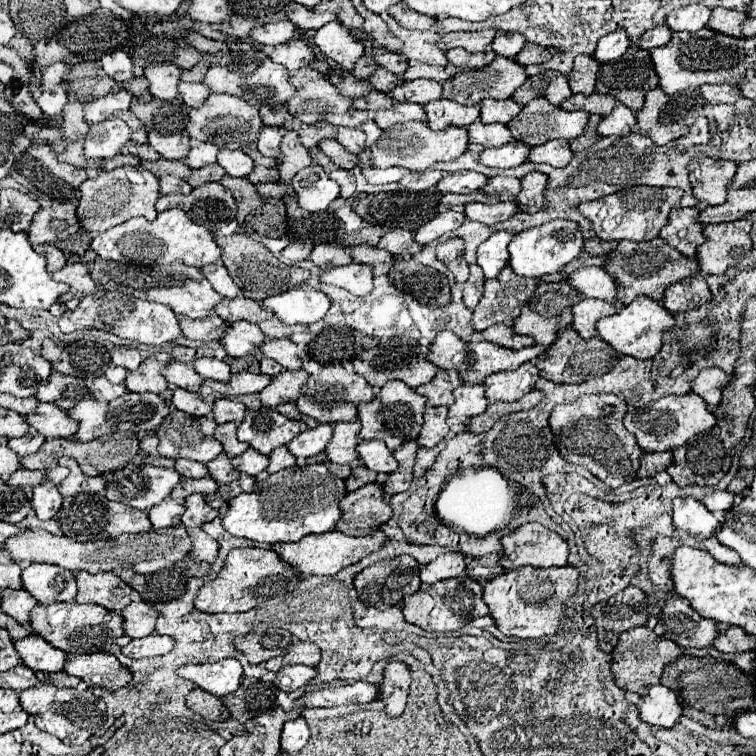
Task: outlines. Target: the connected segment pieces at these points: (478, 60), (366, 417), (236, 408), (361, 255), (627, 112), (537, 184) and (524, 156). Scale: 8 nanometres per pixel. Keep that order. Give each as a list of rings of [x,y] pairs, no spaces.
[[[452,48],[446,52],[446,58],[450,64],[458,66],[458,68],[482,68],[486,64],[490,64],[490,60],[496,54],[492,50],[484,50],[484,52],[468,52],[464,48]]]
[[[400,380],[388,382],[384,388],[376,392],[376,398],[368,404],[362,404],[360,408],[360,438],[376,438],[386,442],[390,450],[396,450],[400,444],[418,438],[422,424],[424,424],[424,410],[426,410],[426,398],[420,396],[414,388]]]
[[[218,398],[212,414],[216,424],[224,424],[224,422],[242,422],[246,412],[248,408],[242,402],[236,402],[232,398]]]
[[[370,244],[354,246],[348,252],[352,254],[354,262],[362,262],[362,264],[370,264],[372,268],[380,268],[380,274],[388,274],[396,262],[396,256],[392,256],[388,250],[380,250]]]
[[[618,104],[616,110],[612,110],[610,116],[604,116],[604,120],[598,124],[600,136],[628,136],[636,130],[636,126],[636,112],[624,104]]]
[[[530,172],[522,178],[522,190],[516,196],[518,208],[522,212],[538,212],[546,204],[548,176],[542,172]]]
[[[514,140],[512,144],[484,150],[480,154],[480,162],[494,168],[514,168],[514,166],[524,164],[528,160],[528,154],[530,154],[530,146],[520,140]]]

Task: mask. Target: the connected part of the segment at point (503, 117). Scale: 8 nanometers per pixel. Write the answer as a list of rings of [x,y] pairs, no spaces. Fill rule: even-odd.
[[[508,98],[508,100],[482,100],[480,108],[482,108],[480,120],[484,124],[492,124],[492,122],[508,124],[522,110],[522,106],[518,102],[514,102],[512,98]]]

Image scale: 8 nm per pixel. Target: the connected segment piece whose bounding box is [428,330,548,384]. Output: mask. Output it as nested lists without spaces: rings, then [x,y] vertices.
[[[444,330],[436,336],[434,344],[430,346],[428,360],[432,360],[432,364],[436,364],[438,368],[458,370],[466,384],[484,384],[486,376],[490,376],[494,372],[502,372],[502,370],[516,370],[524,362],[532,362],[538,356],[542,356],[546,350],[548,348],[540,346],[540,344],[532,344],[532,346],[526,346],[526,348],[520,348],[520,350],[512,350],[512,348],[502,348],[502,346],[492,344],[492,342],[464,342],[454,332]]]

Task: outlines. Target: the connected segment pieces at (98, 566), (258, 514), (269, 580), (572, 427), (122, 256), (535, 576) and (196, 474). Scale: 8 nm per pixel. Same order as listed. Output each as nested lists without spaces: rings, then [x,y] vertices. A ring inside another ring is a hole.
[[[184,526],[148,530],[144,534],[124,534],[118,538],[94,540],[94,542],[76,542],[70,536],[54,536],[44,530],[26,530],[24,534],[8,540],[4,550],[10,552],[14,562],[22,562],[22,560],[48,562],[72,572],[88,570],[90,574],[98,574],[98,572],[114,572],[114,570],[132,568],[138,574],[154,574],[164,568],[172,568],[180,560],[186,560],[192,550],[192,538]]]
[[[324,464],[292,466],[270,474],[268,488],[250,494],[240,494],[228,502],[228,514],[222,520],[224,528],[238,538],[254,542],[296,542],[308,534],[324,534],[336,528],[344,512],[340,500],[346,496],[344,480],[328,472]]]
[[[256,546],[234,548],[228,554],[218,578],[200,588],[194,604],[202,612],[244,612],[252,610],[262,600],[290,592],[300,582],[300,578],[302,574],[296,568],[288,566],[284,560],[280,560],[280,556],[274,550]]]
[[[588,394],[580,396],[572,404],[556,406],[550,416],[550,428],[556,436],[556,444],[560,438],[558,450],[568,462],[584,466],[610,488],[618,488],[624,482],[634,480],[644,452],[636,444],[636,436],[632,436],[632,432],[622,424],[626,412],[626,402],[614,394]]]
[[[170,208],[158,214],[154,222],[148,222],[144,218],[132,218],[96,236],[90,248],[104,260],[118,262],[118,264],[142,264],[142,266],[174,264],[180,260],[188,266],[204,268],[216,262],[222,254],[222,248],[218,246],[216,236],[208,228],[192,222],[182,208]]]
[[[574,566],[562,568],[516,568],[502,576],[496,576],[484,584],[484,602],[490,608],[490,616],[506,636],[540,640],[544,636],[556,636],[566,620],[564,610],[570,598],[576,596],[580,572]]]
[[[176,460],[176,466],[174,466],[184,478],[202,478],[202,476],[208,476],[208,468],[206,464],[202,462],[194,462],[194,460]]]

